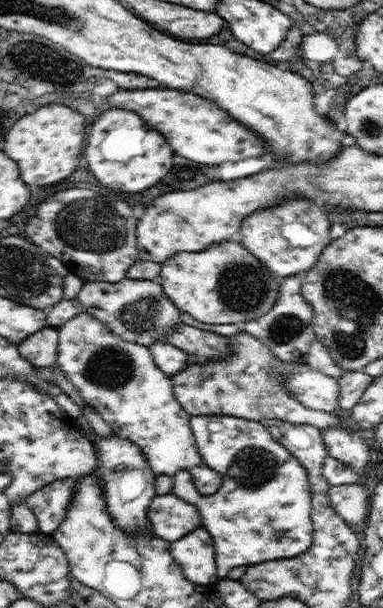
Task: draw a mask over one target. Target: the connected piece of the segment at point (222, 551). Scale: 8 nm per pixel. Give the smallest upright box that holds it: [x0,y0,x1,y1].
[171,414,313,578]

